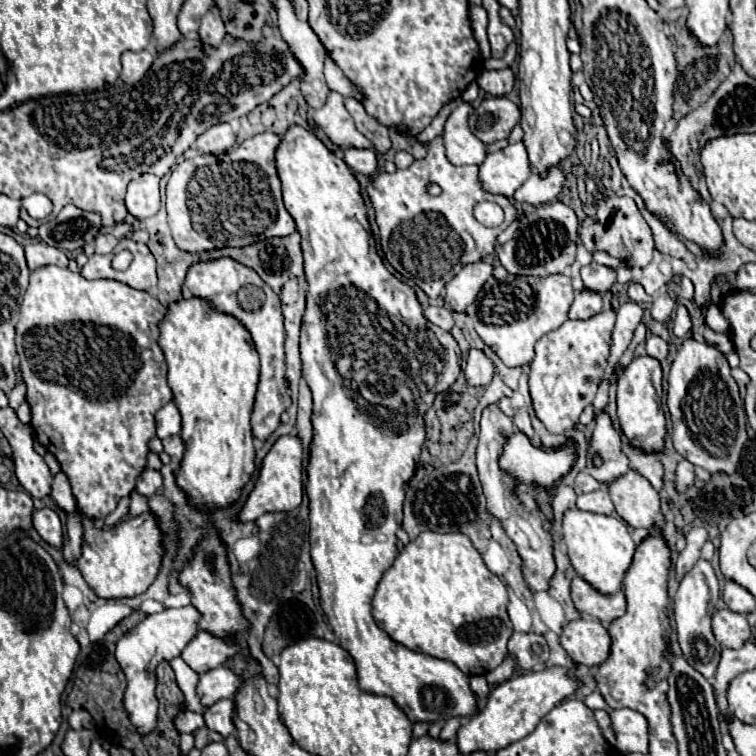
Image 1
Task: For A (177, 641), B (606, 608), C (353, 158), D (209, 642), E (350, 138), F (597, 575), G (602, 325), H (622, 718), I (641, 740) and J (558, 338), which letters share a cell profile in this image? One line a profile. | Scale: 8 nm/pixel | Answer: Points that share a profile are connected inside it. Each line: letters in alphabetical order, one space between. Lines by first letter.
A
B
C
D
E
F
G J
H I

